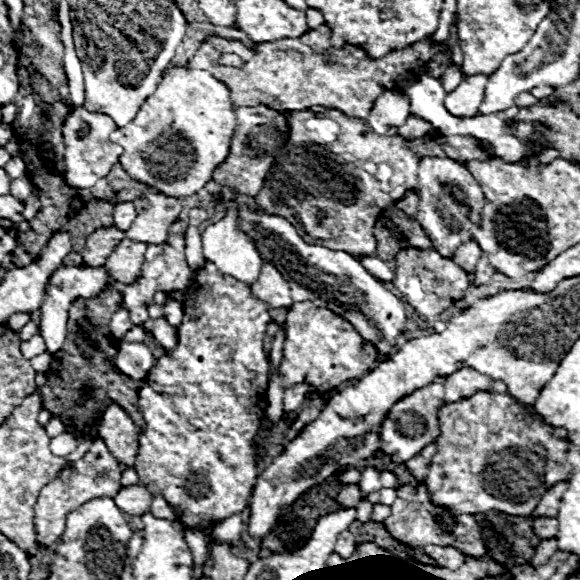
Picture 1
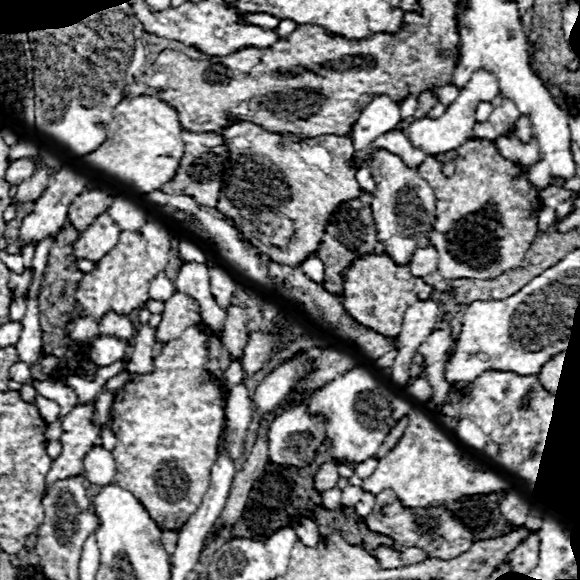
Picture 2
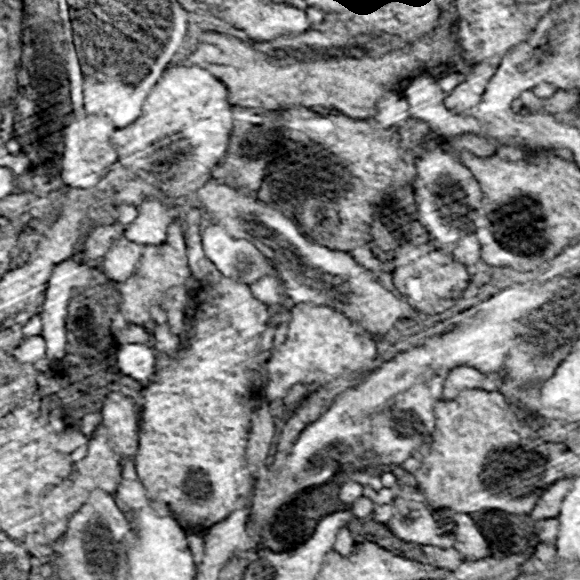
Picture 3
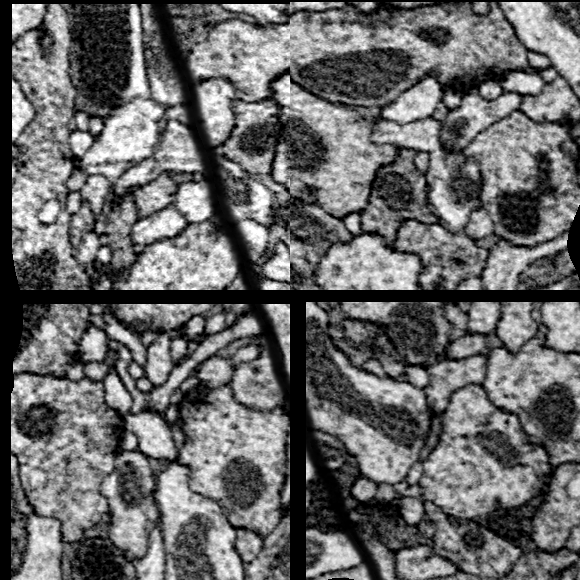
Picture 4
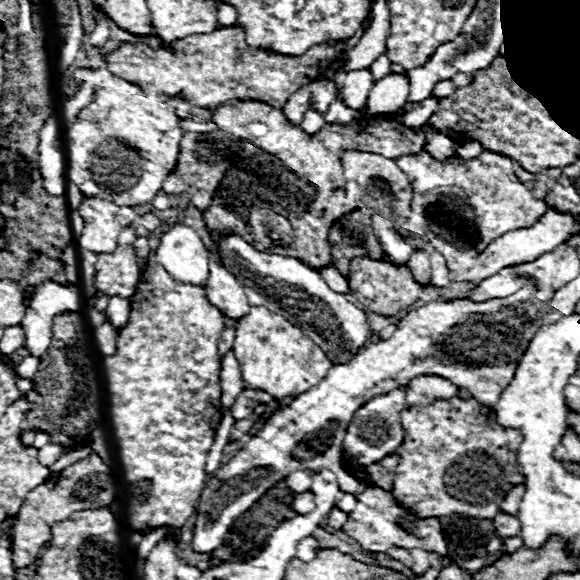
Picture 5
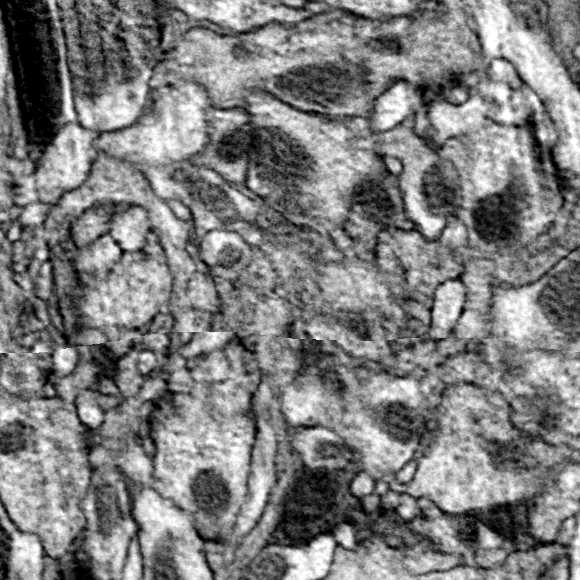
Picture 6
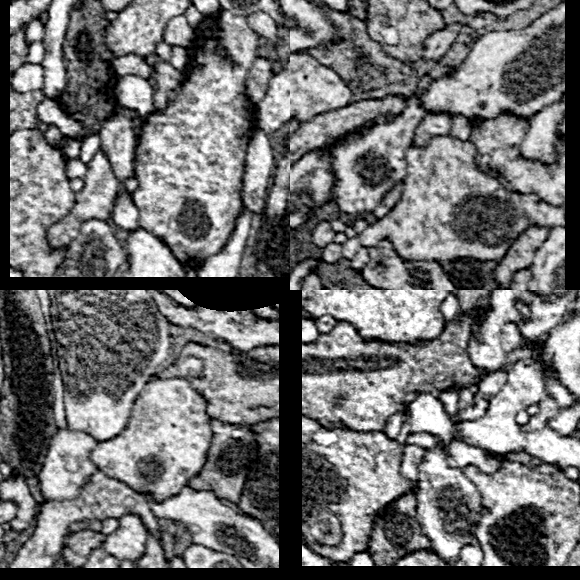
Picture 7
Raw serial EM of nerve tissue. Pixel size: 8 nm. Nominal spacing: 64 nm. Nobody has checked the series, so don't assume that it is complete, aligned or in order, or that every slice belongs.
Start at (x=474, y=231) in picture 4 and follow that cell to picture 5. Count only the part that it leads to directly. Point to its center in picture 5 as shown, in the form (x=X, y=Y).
(x=420, y=264)

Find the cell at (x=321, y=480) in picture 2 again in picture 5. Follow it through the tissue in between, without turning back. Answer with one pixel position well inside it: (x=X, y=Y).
(x=304, y=502)

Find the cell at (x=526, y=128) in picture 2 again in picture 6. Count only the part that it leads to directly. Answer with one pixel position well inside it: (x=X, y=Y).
(x=547, y=136)

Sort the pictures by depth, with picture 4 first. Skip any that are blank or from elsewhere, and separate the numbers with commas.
4, 6, 2, 7, 3, 1, 5

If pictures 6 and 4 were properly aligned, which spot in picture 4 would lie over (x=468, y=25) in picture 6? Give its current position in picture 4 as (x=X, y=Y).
(x=506, y=19)

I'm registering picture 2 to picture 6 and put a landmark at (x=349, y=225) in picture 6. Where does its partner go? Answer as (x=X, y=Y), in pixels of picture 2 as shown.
(x=319, y=246)

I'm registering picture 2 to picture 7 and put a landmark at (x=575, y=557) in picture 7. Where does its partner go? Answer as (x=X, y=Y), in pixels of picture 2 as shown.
(x=534, y=259)

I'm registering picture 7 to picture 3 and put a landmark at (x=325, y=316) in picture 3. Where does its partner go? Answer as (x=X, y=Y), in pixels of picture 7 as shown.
(x=300, y=63)

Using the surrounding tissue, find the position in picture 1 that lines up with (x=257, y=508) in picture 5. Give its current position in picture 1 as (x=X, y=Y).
(x=303, y=501)

